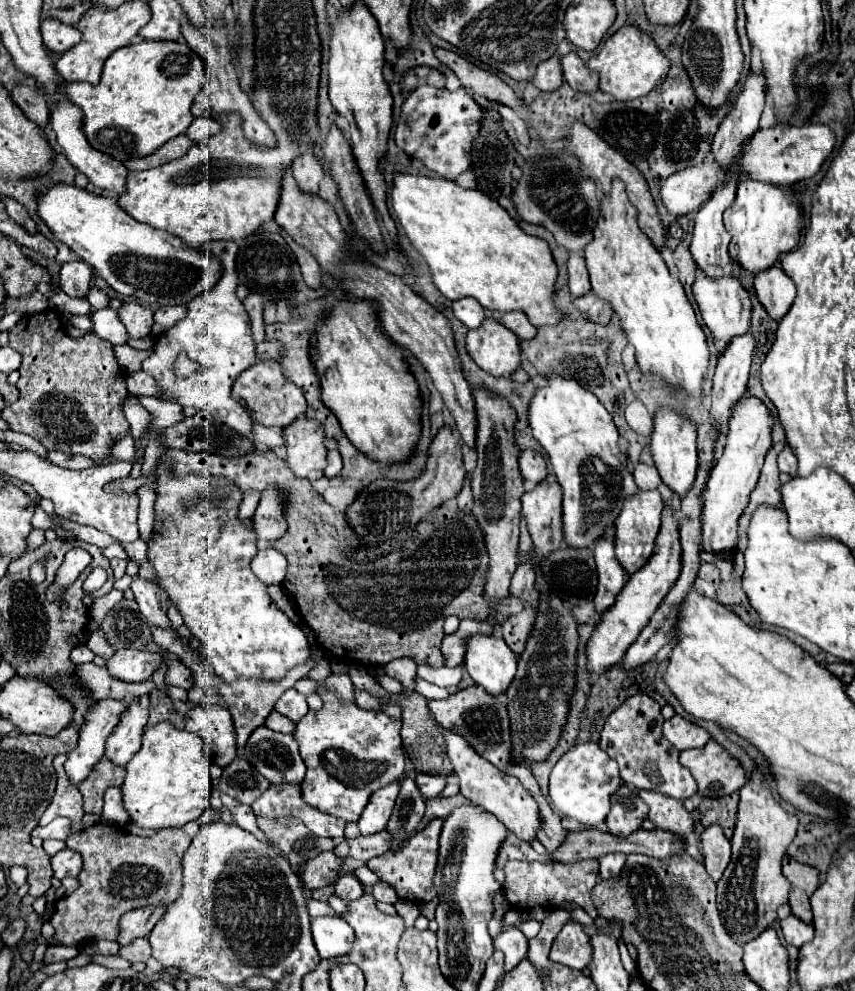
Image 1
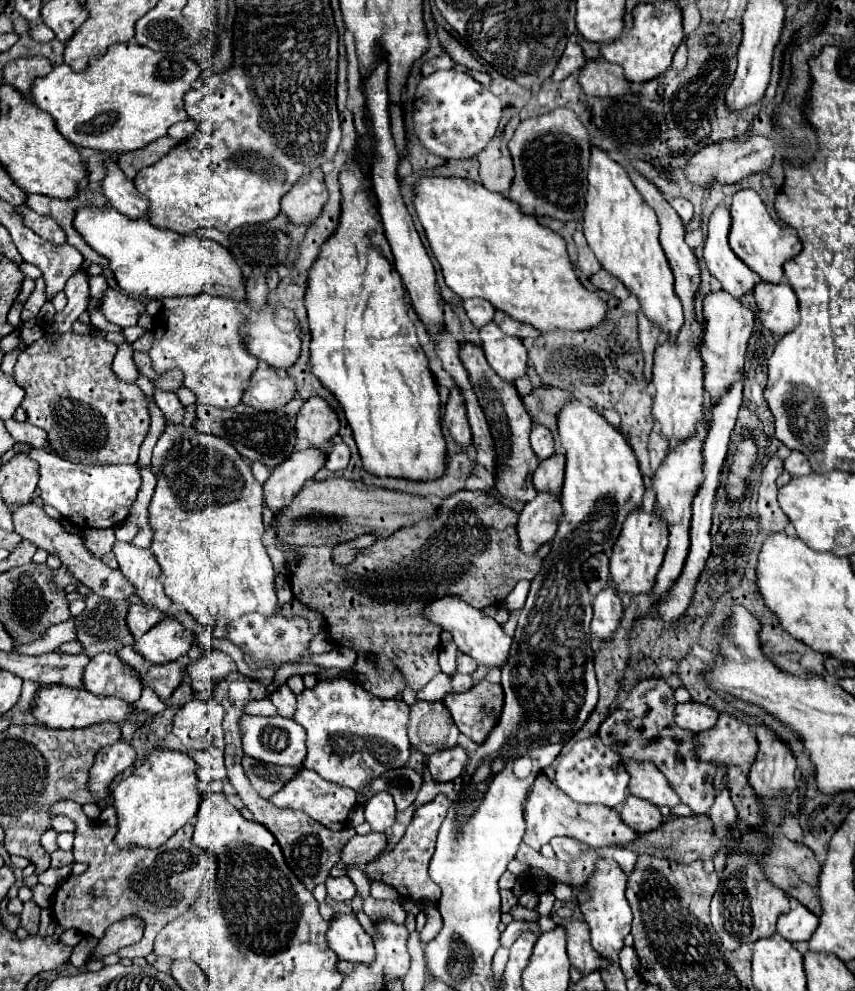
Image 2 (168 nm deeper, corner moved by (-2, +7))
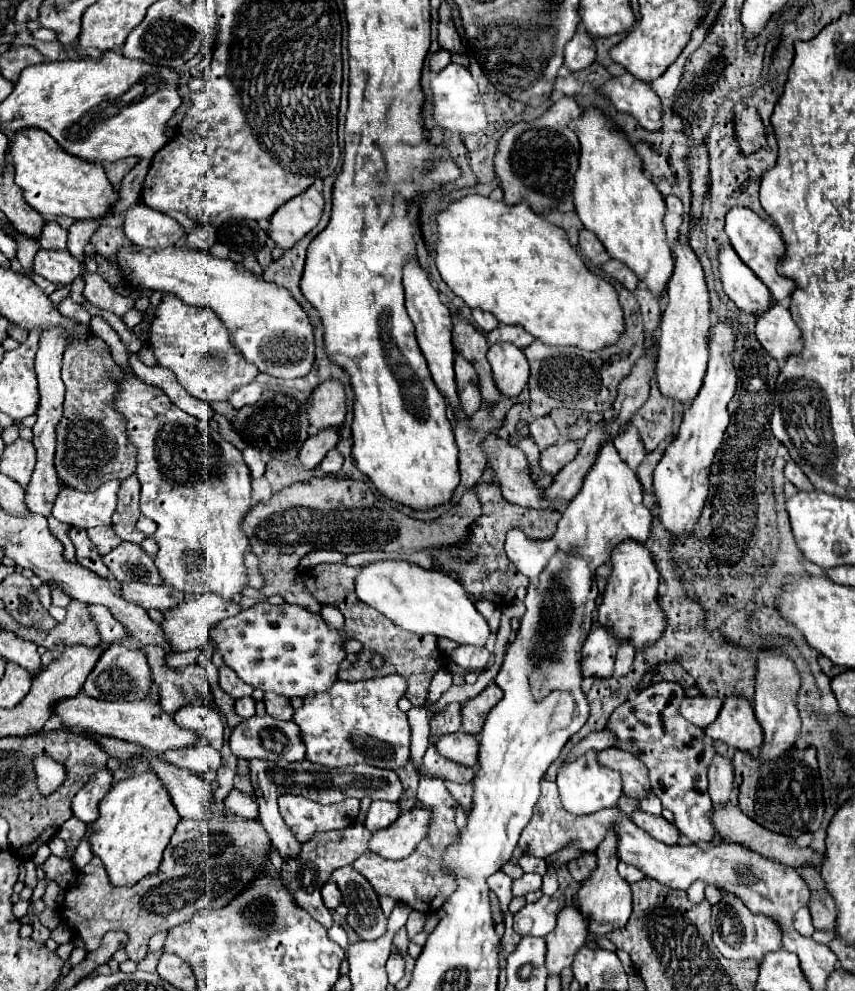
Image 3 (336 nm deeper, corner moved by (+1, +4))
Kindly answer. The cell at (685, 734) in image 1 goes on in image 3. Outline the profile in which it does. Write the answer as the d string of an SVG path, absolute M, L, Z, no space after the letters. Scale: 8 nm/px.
M685 697L681 703L681 715L689 719L693 725L705 729L711 725L719 711L723 701L721 699L709 699L709 697Z

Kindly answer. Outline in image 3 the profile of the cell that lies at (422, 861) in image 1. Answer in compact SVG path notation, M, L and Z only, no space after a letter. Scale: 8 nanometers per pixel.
M421 777L415 807L427 807L427 811L431 811L431 821L427 825L429 827L427 837L405 859L385 861L381 857L377 859L377 855L373 855L373 853L363 853L353 863L353 869L359 871L373 885L377 895L391 895L397 903L407 903L411 909L421 911L425 915L437 913L441 909L441 905L445 903L445 899L455 889L453 881L441 873L441 855L443 855L445 847L449 843L453 843L453 839L457 835L457 827L455 827L455 819L453 819L455 805L457 805L457 801L451 797L451 793L447 791L447 787L441 779Z

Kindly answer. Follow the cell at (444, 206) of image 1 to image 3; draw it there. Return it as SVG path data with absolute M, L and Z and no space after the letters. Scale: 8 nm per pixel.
M465 195L441 211L435 221L439 235L435 247L437 269L441 279L465 305L489 311L501 323L521 325L545 345L575 345L585 351L597 351L617 343L623 333L623 311L613 285L593 275L569 245L565 231L533 213L527 203L509 207L483 195Z

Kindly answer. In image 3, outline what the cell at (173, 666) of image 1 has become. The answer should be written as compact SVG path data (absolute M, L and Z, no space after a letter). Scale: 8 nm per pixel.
M221 665L219 667L219 687L223 693L231 695L233 699L241 699L245 695L253 695L255 687L245 683L243 679L237 677L237 673L233 673L233 669L229 665Z

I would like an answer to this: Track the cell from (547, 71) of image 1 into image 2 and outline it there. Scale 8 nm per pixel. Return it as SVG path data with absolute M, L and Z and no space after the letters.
M570 42L566 46L566 50L564 50L564 54L562 54L562 58L560 58L558 66L556 66L556 70L554 70L554 74L552 74L552 80L564 80L566 76L570 76L576 70L580 70L584 64L586 64L586 60L584 60L584 52L582 52L580 44Z

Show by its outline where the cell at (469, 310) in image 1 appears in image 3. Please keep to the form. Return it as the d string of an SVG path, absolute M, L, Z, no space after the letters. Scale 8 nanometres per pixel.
M473 309L471 313L473 313L473 319L477 321L477 325L481 327L481 331L485 331L485 333L489 333L491 329L495 329L499 325L499 321L495 319L493 313L487 313L487 311L481 311L481 309Z

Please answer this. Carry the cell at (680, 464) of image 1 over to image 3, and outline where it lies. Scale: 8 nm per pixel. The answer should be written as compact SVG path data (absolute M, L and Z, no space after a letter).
M677 239L673 245L675 253L675 273L667 285L669 305L663 313L661 327L659 327L659 351L657 351L657 385L665 399L689 405L697 397L703 375L707 369L707 333L711 329L709 321L709 293L705 285L705 275L697 255L693 253L687 241Z

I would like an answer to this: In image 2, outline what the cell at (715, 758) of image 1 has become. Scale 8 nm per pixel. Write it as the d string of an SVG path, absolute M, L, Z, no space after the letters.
M726 712L720 714L714 728L698 734L698 744L696 754L700 760L710 760L726 768L740 766L750 770L758 752L758 742L750 726Z

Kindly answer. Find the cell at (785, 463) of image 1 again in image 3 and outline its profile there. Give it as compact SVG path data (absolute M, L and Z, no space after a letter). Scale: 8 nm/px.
M787 461L787 465L785 465L785 477L787 477L797 489L805 489L805 491L813 489L811 481L805 477L805 473L797 467L795 461Z

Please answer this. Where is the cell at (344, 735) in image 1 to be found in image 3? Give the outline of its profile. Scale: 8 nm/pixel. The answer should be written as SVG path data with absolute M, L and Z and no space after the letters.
M389 675L357 683L335 681L329 691L307 695L293 715L307 747L307 761L323 767L347 767L357 763L381 769L405 767L409 761L411 727L407 715L397 707L405 685L401 675Z

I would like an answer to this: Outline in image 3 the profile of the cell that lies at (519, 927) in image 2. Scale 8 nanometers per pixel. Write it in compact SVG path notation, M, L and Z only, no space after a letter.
M557 891L555 895L547 897L543 895L537 903L525 905L513 919L513 929L517 935L535 935L535 937L545 937L547 933L553 931L555 927L555 917L557 913L565 907L563 893Z

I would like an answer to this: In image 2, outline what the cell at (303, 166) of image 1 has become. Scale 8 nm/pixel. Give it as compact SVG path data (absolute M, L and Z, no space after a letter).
M314 170L302 176L290 192L284 194L280 212L296 226L310 226L320 214L328 200L322 170Z

